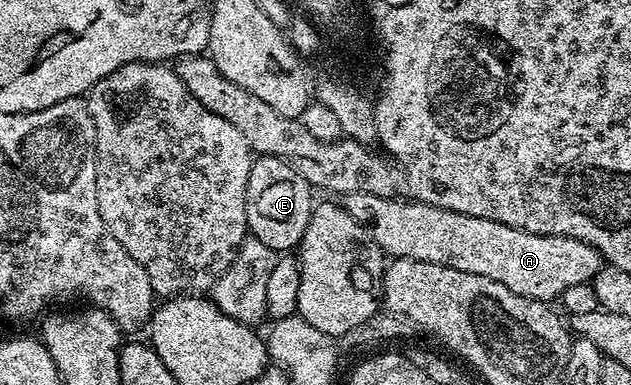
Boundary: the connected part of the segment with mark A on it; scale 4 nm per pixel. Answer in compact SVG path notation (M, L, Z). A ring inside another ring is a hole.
M362 191L344 196L343 206L345 212L351 217L355 217L359 226L364 227L365 232L380 245L386 256L393 259L427 261L431 265L447 265L451 269L459 269L463 273L491 277L491 281L499 281L499 285L507 285L507 289L511 289L511 293L522 295L525 299L556 300L571 285L590 282L601 272L603 266L603 260L598 251L575 237L536 235L520 231L511 225L503 225L499 221L471 217L467 213L455 213L442 207L432 207L426 203L402 201L397 197L384 199Z

